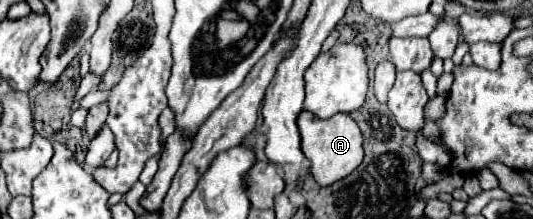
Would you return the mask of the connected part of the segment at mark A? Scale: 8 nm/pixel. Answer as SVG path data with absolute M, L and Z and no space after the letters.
M301 112L297 116L297 126L301 134L301 150L305 158L311 162L311 174L321 186L329 186L335 180L345 178L357 164L363 160L363 140L361 130L357 128L357 122L349 114L335 114L327 120L321 120L313 116L311 112Z

